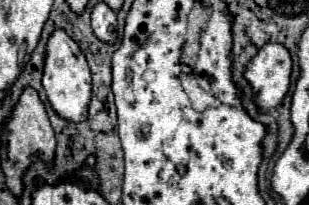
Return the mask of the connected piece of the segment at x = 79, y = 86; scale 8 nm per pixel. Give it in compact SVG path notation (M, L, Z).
M56 28L46 42L42 86L56 114L70 122L82 122L86 118L86 106L90 102L90 66L80 46L72 40L72 36L64 28Z

